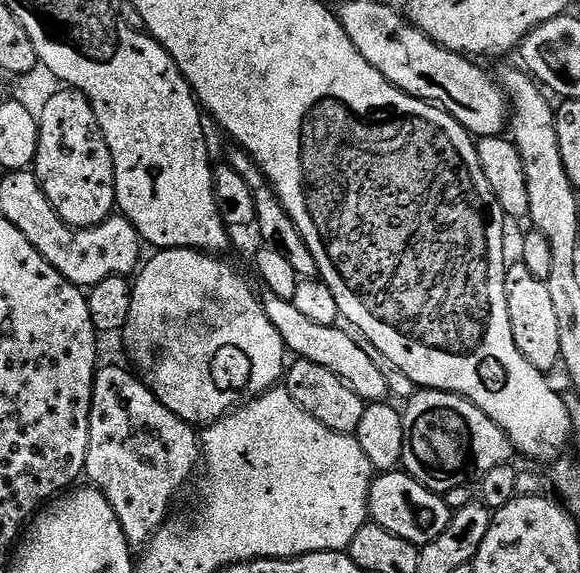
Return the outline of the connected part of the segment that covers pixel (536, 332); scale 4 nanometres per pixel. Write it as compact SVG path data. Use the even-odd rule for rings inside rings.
M510 262L505 269L505 292L507 313L511 317L511 333L515 333L515 345L519 353L523 353L523 357L527 357L535 369L552 372L552 367L561 363L559 321L545 280L535 277L535 273L531 273L525 263Z

